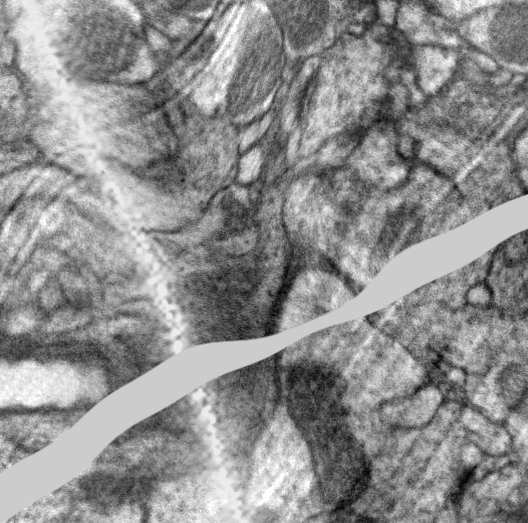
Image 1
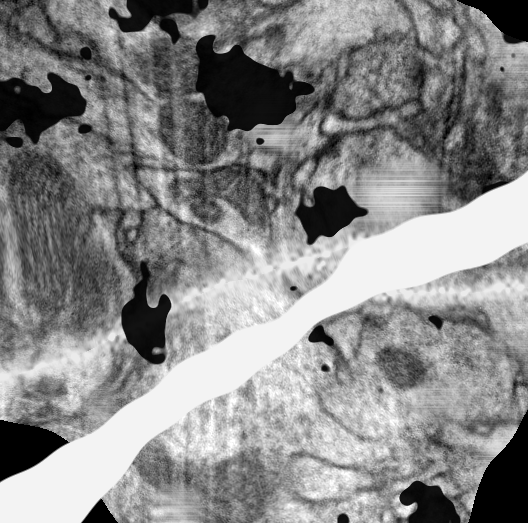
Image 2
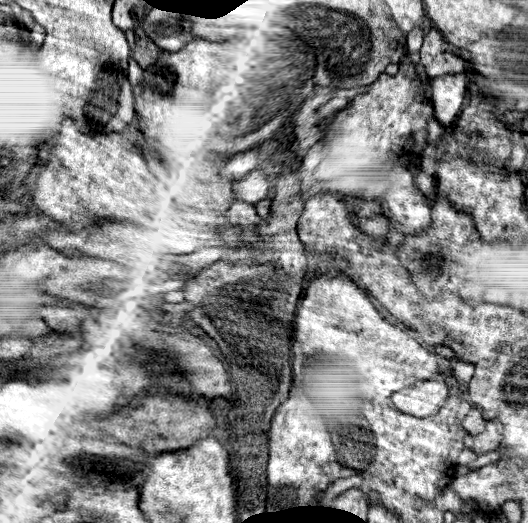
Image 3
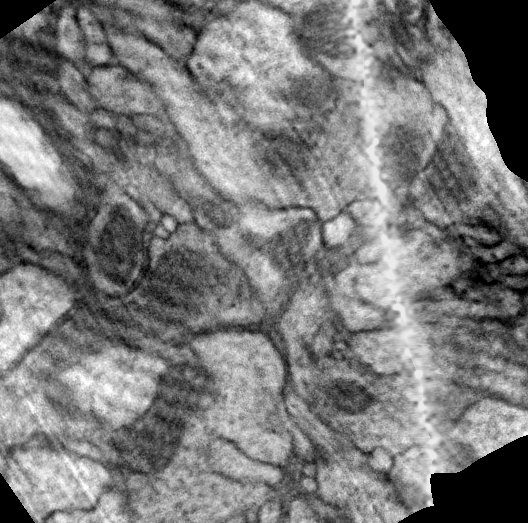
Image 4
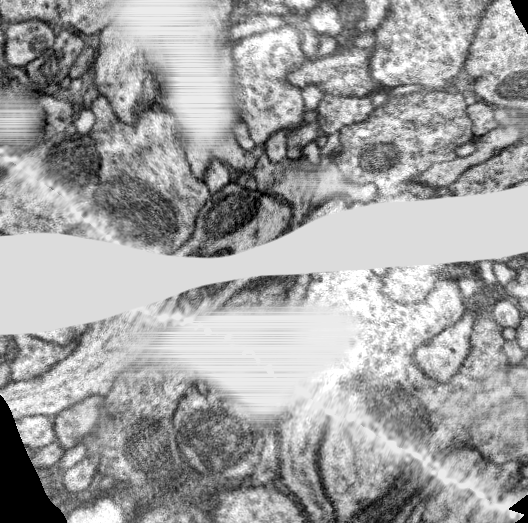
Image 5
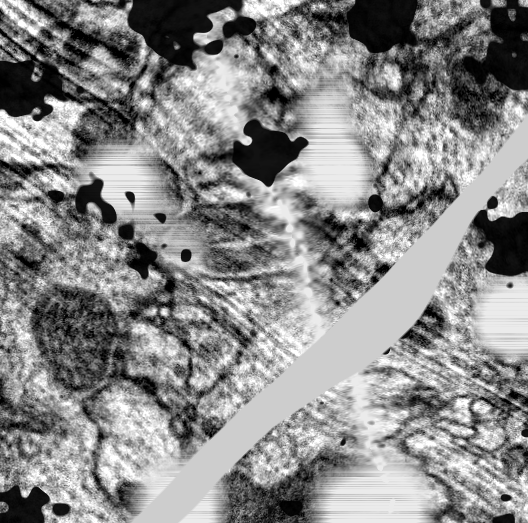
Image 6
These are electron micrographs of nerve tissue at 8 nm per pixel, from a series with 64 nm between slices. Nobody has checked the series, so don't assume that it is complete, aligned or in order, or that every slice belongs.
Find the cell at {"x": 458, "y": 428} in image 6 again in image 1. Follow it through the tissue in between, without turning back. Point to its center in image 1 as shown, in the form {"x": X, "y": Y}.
{"x": 471, "y": 455}

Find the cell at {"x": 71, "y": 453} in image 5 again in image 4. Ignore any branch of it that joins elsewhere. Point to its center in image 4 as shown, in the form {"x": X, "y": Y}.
{"x": 85, "y": 102}

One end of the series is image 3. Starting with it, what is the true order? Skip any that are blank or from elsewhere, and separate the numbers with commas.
3, 1, 4, 5, 2, 6

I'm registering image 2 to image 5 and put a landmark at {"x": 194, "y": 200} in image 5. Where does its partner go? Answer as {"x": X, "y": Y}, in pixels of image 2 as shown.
{"x": 239, "y": 154}

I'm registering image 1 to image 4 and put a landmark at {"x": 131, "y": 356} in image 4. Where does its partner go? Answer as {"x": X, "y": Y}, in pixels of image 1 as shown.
{"x": 264, "y": 429}

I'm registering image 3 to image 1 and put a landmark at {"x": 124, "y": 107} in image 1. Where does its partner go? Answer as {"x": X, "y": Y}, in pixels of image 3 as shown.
{"x": 115, "y": 157}

